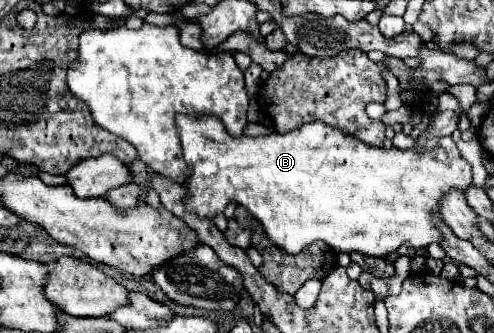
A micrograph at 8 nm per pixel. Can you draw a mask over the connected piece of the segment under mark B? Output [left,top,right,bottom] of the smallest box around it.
[177,115,473,257]

